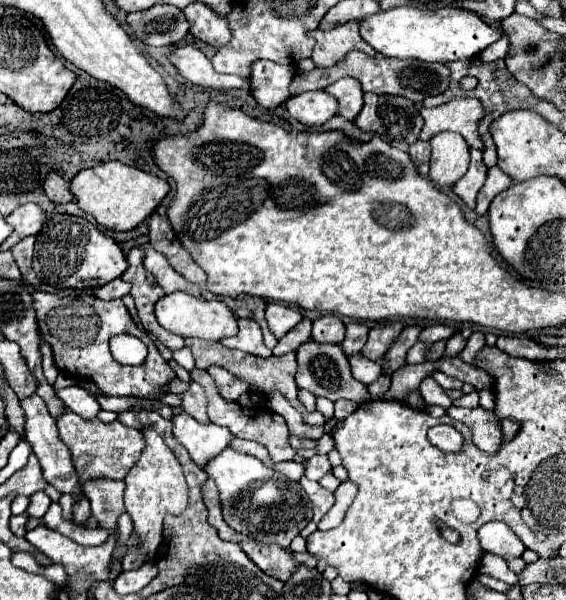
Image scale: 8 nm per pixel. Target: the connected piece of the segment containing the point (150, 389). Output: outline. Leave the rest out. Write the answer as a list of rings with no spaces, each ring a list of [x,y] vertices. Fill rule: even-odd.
[[[34,293],[34,309],[38,315],[40,335],[50,345],[52,357],[56,367],[74,379],[86,379],[94,381],[104,395],[114,397],[160,397],[160,389],[172,381],[176,375],[170,369],[170,365],[162,359],[156,345],[150,341],[150,337],[136,327],[132,317],[128,315],[122,299],[114,301],[100,301],[92,295],[74,295],[74,297],[60,297],[52,293]],[[118,333],[130,333],[142,339],[148,347],[148,357],[138,367],[126,367],[120,365],[110,349],[108,339]]]

